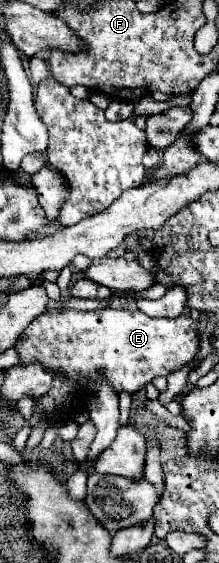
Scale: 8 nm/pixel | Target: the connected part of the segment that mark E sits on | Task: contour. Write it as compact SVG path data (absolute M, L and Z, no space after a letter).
M64 309L62 313L42 313L38 315L22 333L22 337L16 341L16 349L20 353L20 363L32 363L32 361L40 361L42 365L46 365L48 369L54 371L64 371L68 373L68 377L56 377L54 387L48 395L36 399L36 413L30 421L30 427L34 427L38 423L40 417L44 419L58 419L60 423L72 421L82 405L90 403L90 391L84 391L84 385L88 385L88 389L92 389L92 383L98 377L98 369L102 367L108 381L116 387L116 391L128 391L128 393L136 393L138 389L142 389L146 383L150 383L154 377L158 375L168 375L172 371L178 371L186 365L194 365L198 349L200 349L200 329L198 323L188 317L188 315L180 315L176 319L164 319L164 317L148 317L142 311L134 309L134 311L126 311L126 309L100 309L100 311L68 311Z

